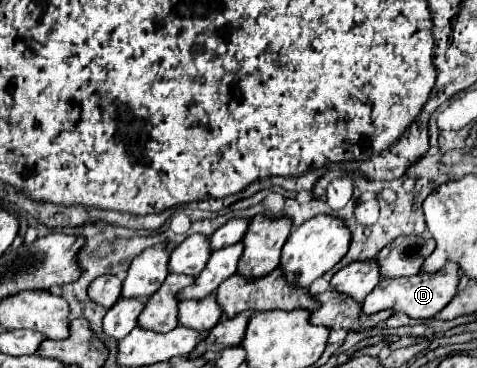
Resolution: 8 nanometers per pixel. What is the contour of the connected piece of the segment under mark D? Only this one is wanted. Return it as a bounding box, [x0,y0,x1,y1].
[363,263,461,319]

